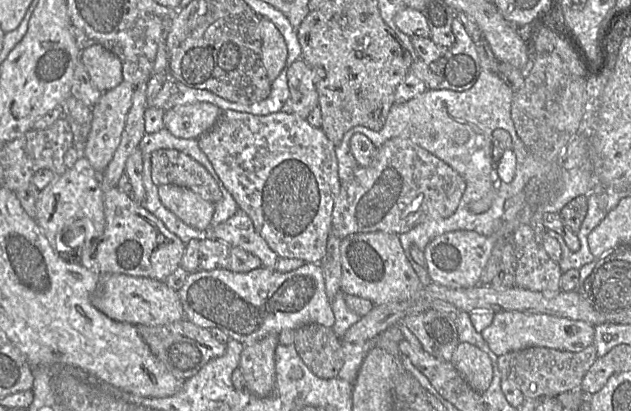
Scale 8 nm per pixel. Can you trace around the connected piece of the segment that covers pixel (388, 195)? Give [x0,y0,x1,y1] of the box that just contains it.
[331,138,465,240]

